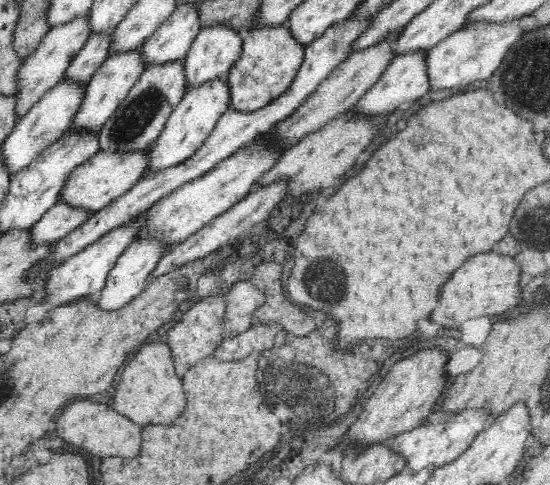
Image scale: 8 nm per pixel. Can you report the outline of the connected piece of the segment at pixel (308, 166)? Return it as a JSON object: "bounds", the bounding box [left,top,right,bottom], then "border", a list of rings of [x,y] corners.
{"bounds":[252,108,393,198],"border":[[[350,108],[348,111],[345,111],[344,114],[338,114],[334,120],[330,120],[328,124],[322,126],[320,131],[308,135],[304,140],[298,142],[294,148],[287,150],[286,154],[284,154],[282,158],[279,158],[276,161],[276,164],[271,166],[257,180],[256,186],[252,188],[252,191],[256,188],[259,189],[262,186],[272,185],[272,182],[285,181],[287,182],[288,198],[298,198],[298,196],[302,196],[304,192],[313,194],[315,189],[318,188],[318,184],[320,184],[320,186],[328,184],[334,176],[344,174],[344,172],[356,162],[356,158],[360,156],[360,152],[364,152],[366,146],[372,142],[379,129],[385,125],[387,117],[392,113],[393,112],[390,112],[389,114],[376,114],[375,116],[360,117],[357,116],[357,114],[352,113],[352,108]]]}

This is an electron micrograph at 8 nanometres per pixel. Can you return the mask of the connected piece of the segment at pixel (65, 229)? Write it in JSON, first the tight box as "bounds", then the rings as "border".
{"bounds":[28,201,95,245],"border":[[[58,201],[42,218],[28,230],[29,240],[36,245],[54,243],[69,235],[78,225],[88,220],[95,212],[71,208]]]}

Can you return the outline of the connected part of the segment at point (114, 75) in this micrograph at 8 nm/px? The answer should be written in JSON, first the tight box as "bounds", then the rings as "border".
{"bounds":[66,47,145,134],"border":[[[140,47],[128,53],[108,56],[86,84],[81,105],[75,112],[66,134],[80,134],[80,131],[99,133],[145,70],[140,57]]]}

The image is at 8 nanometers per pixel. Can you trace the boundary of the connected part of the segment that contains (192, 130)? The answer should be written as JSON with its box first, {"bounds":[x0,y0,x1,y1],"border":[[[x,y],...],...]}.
{"bounds":[143,78,229,177],"border":[[[225,78],[206,82],[204,85],[196,86],[196,89],[188,89],[176,108],[169,114],[160,136],[148,148],[148,162],[147,169],[143,172],[144,177],[160,173],[160,170],[168,169],[170,166],[178,166],[194,156],[214,130],[220,115],[229,108],[229,93]]]}

